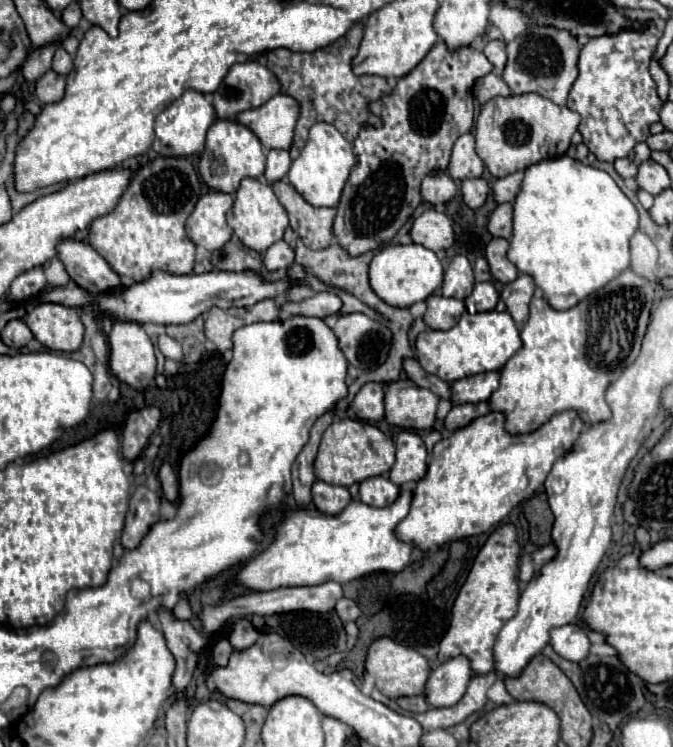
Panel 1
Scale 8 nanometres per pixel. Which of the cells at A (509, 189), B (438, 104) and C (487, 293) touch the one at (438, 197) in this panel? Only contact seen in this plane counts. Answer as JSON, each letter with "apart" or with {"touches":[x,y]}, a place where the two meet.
{"A":"apart","B":{"touches":[424,178]},"C":"apart"}

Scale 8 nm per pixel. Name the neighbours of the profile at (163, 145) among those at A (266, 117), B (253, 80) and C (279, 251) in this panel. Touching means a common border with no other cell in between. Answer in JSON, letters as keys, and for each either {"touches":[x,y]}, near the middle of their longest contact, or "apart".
{"A":"apart","B":{"touches":[214,110]},"C":"apart"}

